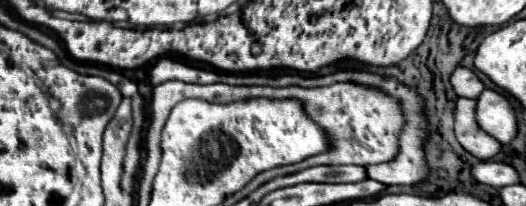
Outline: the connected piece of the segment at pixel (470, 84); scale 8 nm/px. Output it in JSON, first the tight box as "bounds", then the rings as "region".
{"bounds":[450,68,484,98],"region":[[[456,68],[450,76],[450,84],[456,96],[462,96],[462,98],[476,98],[484,90],[484,84],[468,68]]]}

